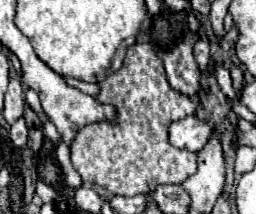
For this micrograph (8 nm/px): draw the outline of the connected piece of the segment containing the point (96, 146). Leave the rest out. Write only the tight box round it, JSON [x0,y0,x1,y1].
[70,44,198,196]

